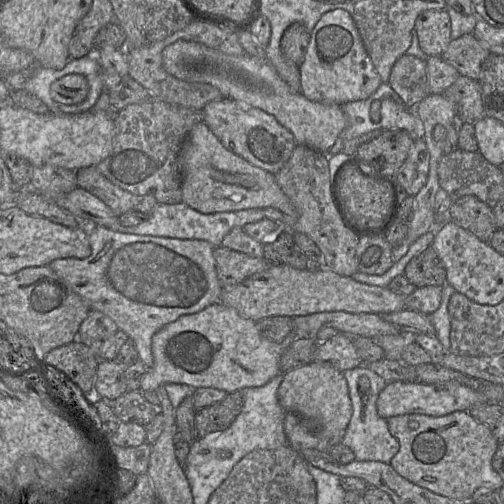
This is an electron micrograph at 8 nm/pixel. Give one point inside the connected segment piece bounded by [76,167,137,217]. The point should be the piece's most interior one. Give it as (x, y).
(120, 201)

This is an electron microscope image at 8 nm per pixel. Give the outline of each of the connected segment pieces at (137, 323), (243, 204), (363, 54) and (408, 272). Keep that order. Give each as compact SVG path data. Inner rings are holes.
M103 226L88 228L91 254L85 259L62 258L48 266L89 306L112 319L134 342L146 370L153 365L152 337L180 316L195 314L219 302L222 286L217 277L214 246L205 240L186 240L113 231Z
M202 121L188 133L178 155L178 164L182 202L200 213L271 207L282 212L290 223L298 218L295 207L278 185L275 175L227 150Z
M337 9L321 16L299 66L301 93L309 100L344 105L369 98L382 84L349 12Z
M431 246L410 259L403 276L416 288L444 287L447 284L446 270L438 254Z

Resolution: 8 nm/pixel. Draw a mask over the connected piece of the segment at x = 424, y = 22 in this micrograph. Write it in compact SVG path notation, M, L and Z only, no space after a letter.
M446 10L421 12L414 25L421 50L428 56L441 56L451 40L451 22Z

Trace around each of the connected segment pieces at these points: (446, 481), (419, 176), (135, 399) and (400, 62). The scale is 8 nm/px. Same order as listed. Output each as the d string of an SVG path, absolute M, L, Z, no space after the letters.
M469 411L444 416L403 415L387 420L388 428L399 442L399 451L390 465L403 478L454 501L470 499L478 489L499 491L502 478L492 467L499 442L490 429L474 419Z
M415 139L406 161L392 178L399 188L414 197L427 181L429 161L430 154L424 139Z
M140 390L128 391L110 404L120 422L135 423L143 427L159 412L158 407L144 399Z
M402 55L392 67L388 84L406 108L414 109L429 94L426 61Z

